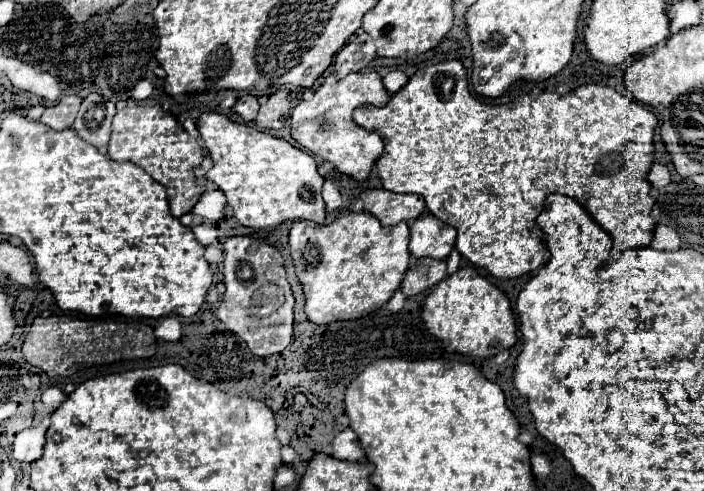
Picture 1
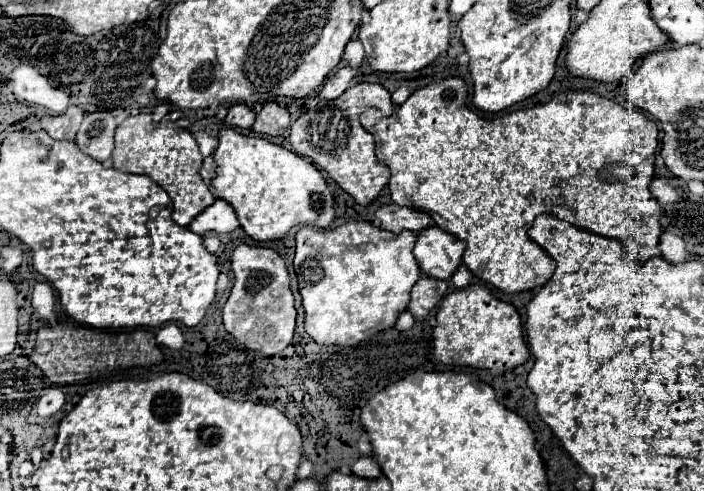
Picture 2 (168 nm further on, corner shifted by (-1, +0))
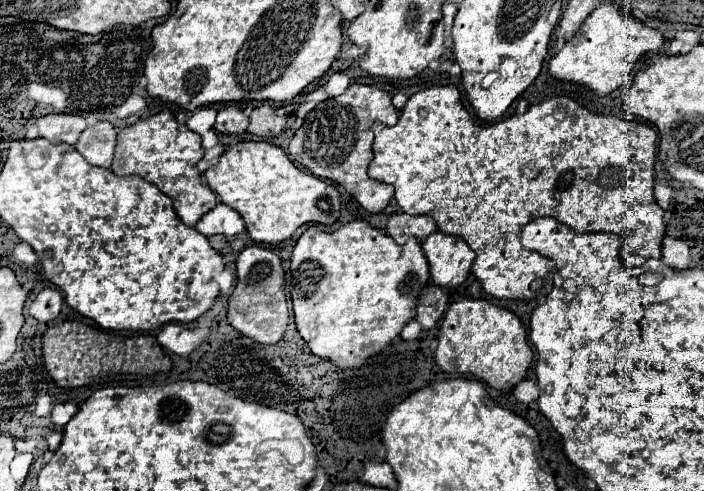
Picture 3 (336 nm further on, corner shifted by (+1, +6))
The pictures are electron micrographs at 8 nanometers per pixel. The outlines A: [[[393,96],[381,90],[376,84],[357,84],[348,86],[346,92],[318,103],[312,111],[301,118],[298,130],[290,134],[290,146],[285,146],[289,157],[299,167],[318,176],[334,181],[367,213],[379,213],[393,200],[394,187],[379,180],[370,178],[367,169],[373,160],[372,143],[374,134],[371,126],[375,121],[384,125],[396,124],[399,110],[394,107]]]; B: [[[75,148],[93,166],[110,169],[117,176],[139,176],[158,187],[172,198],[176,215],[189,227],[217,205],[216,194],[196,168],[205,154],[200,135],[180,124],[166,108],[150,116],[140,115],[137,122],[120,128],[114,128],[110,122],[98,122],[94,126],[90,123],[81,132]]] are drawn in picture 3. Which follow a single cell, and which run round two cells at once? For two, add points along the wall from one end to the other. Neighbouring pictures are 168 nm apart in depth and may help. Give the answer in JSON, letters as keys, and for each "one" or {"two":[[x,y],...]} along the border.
{"A":"one","B":{"two":[[119,128],[116,132],[116,143],[110,168]]}}

